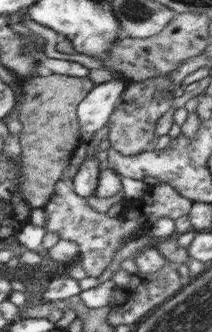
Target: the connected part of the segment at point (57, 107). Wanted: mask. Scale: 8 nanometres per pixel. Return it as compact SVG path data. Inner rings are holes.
M51 74L49 76L34 75L22 87L24 100L19 105L18 119L23 128L20 131L22 143L23 182L21 191L25 191L25 199L33 208L45 208L52 200L63 171L69 167L73 151L84 143L82 139L82 125L78 117L78 105L91 93L97 85L89 77L71 77L68 75Z

